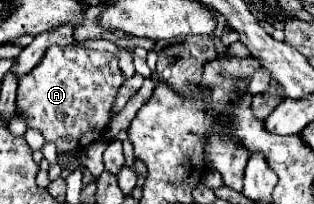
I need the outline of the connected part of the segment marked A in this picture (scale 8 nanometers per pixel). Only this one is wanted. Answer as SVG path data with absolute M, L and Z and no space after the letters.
M51 46L47 48L43 60L23 78L19 78L17 108L27 116L27 126L37 128L45 136L45 140L55 142L59 152L81 150L101 138L101 134L105 132L111 120L111 104L121 84L123 72L119 68L119 60L111 52L89 50L83 46Z

